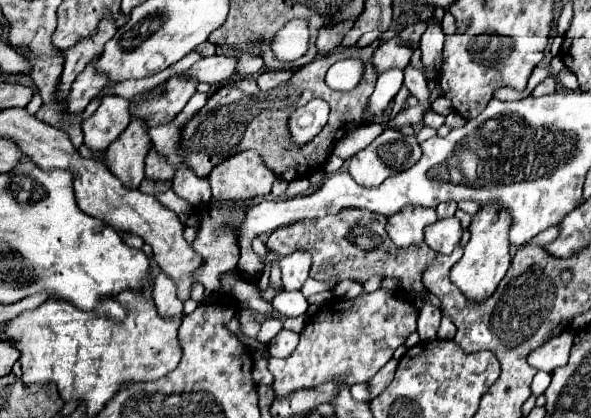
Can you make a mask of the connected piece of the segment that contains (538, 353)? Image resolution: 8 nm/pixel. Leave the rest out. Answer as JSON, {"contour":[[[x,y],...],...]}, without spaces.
{"contour":[[[565,330],[557,338],[545,342],[545,346],[533,350],[529,354],[529,364],[543,372],[553,372],[557,366],[563,366],[569,358],[569,350],[573,344],[573,330]]]}

